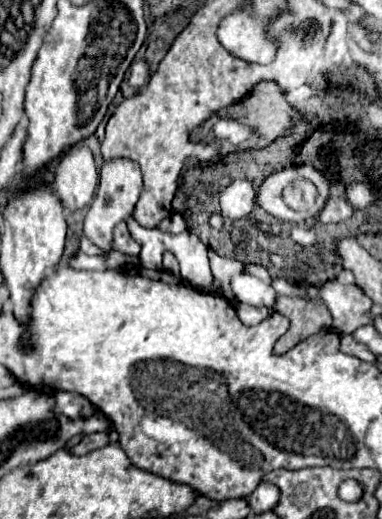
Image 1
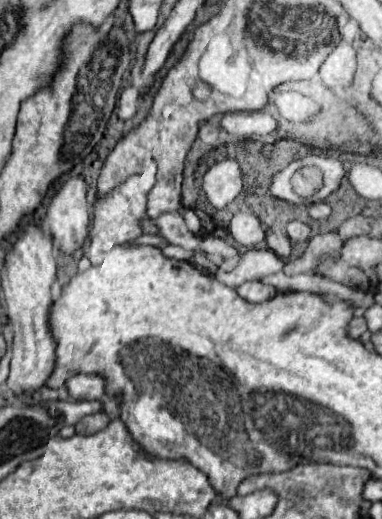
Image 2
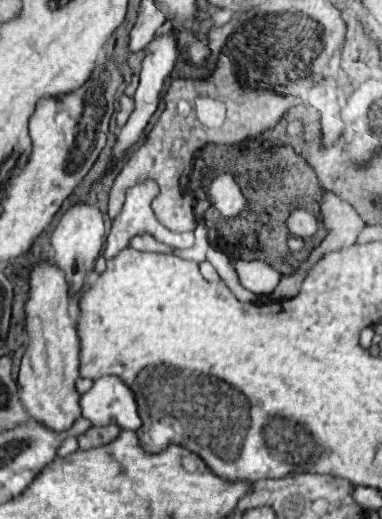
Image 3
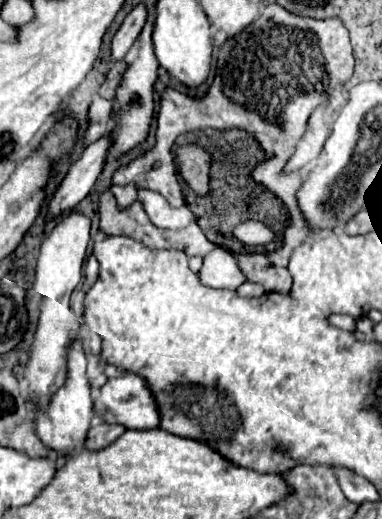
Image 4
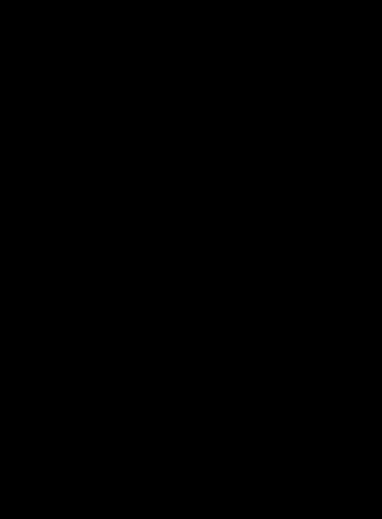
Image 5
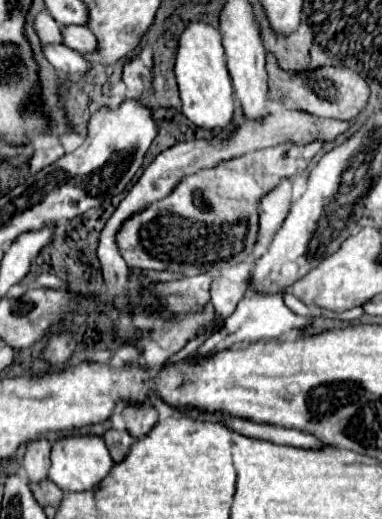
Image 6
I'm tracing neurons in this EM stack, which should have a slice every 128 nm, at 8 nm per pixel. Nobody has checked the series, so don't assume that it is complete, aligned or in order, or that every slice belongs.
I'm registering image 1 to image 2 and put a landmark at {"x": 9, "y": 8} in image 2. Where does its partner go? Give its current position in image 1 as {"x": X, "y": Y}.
{"x": 8, "y": 0}

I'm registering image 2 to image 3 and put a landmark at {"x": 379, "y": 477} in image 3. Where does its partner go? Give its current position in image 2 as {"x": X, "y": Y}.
{"x": 377, "y": 463}

